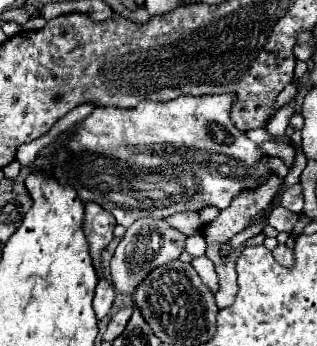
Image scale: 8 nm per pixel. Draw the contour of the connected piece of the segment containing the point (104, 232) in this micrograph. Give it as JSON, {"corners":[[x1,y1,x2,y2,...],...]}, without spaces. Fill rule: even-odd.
{"corners":[[94,202,86,204,84,232,90,242,90,254,94,258,94,268,100,278,102,278,102,250,112,242,114,226,116,220,112,220,112,214,108,210,104,210,100,204]]}

